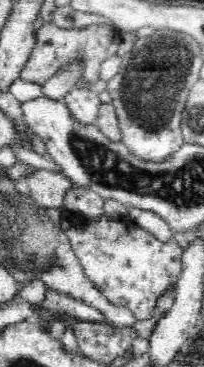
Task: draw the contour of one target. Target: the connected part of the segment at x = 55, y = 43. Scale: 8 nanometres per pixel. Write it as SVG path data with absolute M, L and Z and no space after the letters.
M44 23L42 28L36 29L36 45L33 47L31 56L28 58L20 78L26 82L43 86L44 82L50 80L60 68L68 66L72 60L83 58L84 69L82 80L90 82L92 86L99 81L102 64L117 54L120 44L119 34L116 30L111 30L104 24L90 25L89 30L76 28L62 29L54 24Z

